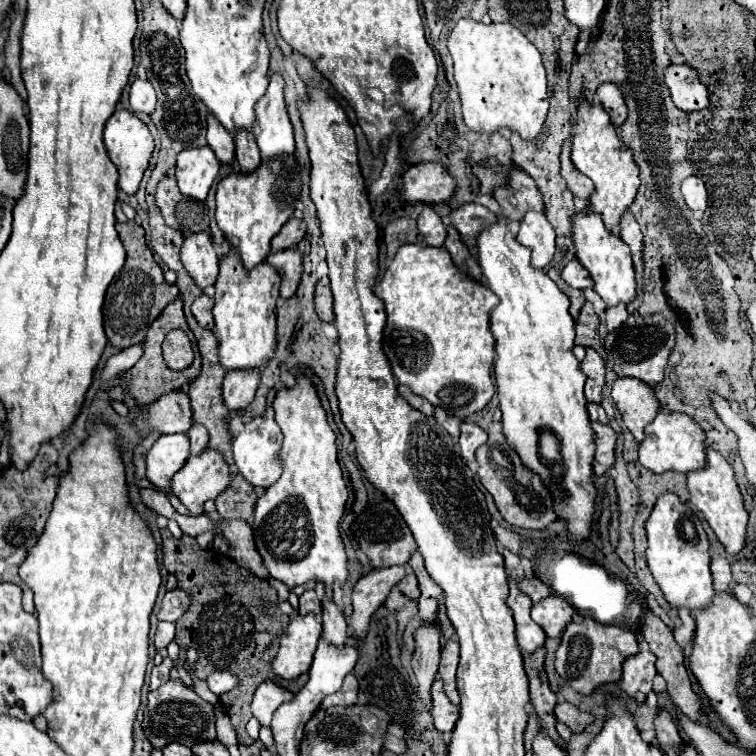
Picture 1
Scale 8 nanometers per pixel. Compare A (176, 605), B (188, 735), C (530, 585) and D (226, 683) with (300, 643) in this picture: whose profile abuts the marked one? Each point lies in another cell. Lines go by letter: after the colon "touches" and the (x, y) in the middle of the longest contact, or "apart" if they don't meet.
A: apart
B: apart
C: apart
D: apart

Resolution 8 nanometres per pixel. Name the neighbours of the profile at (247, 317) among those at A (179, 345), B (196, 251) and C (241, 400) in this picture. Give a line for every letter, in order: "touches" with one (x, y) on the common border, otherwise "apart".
A: apart
B: touches (218, 272)
C: touches (243, 369)

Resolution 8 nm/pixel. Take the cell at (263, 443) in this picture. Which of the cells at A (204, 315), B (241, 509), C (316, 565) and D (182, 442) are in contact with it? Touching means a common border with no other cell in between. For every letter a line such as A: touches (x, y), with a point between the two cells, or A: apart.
A: apart
B: touches (248, 482)
C: touches (279, 449)
D: apart

